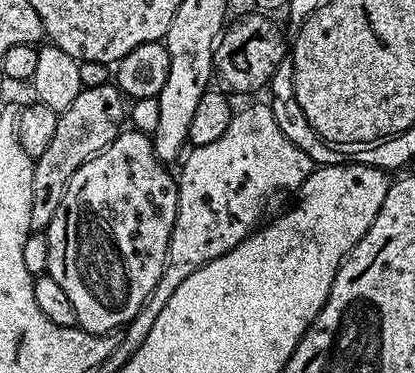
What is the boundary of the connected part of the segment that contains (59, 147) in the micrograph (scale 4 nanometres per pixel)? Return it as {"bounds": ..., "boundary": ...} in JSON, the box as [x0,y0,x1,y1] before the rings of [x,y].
{"bounds":[31,82,128,231],"boundary":[[[102,82],[99,86],[83,85],[72,104],[59,113],[56,132],[48,148],[43,155],[34,159],[31,231],[46,231],[52,224],[52,216],[56,216],[56,208],[60,208],[60,200],[72,176],[76,176],[78,169],[89,158],[95,158],[122,133],[128,118],[128,102],[117,85],[109,84]]]}

